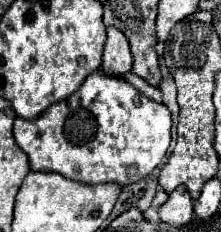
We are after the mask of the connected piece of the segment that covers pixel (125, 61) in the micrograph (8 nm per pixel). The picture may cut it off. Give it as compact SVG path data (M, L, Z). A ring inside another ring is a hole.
M106 29L106 45L102 53L102 71L108 75L122 75L132 69L132 53L126 35L116 29Z

